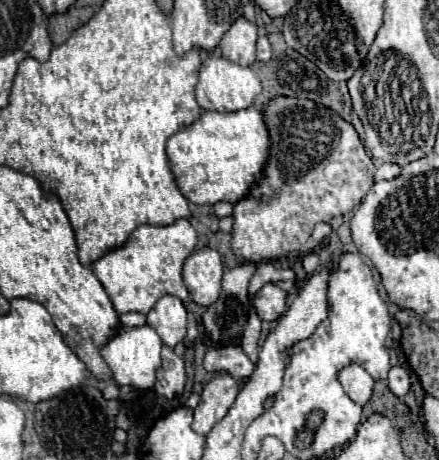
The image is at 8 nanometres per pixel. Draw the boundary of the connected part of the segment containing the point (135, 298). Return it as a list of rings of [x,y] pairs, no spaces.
[[[176,220],[174,224],[168,224],[168,226],[144,224],[130,234],[130,238],[124,246],[116,248],[116,250],[108,252],[106,256],[102,256],[100,260],[96,260],[92,264],[92,270],[98,276],[98,280],[102,282],[104,290],[108,292],[108,296],[114,304],[114,310],[118,314],[124,314],[124,312],[148,314],[148,310],[164,294],[172,294],[172,296],[180,298],[184,302],[184,306],[188,308],[190,332],[188,332],[186,344],[190,344],[190,342],[194,342],[194,338],[198,338],[198,322],[196,322],[196,316],[192,314],[188,290],[182,282],[182,266],[184,266],[184,260],[194,252],[196,244],[198,244],[198,236],[188,220]]]

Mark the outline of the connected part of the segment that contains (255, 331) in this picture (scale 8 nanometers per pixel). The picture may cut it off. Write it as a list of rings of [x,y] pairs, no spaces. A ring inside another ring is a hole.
[[[250,314],[242,334],[242,350],[254,364],[258,360],[258,336],[260,336],[260,318],[256,318],[256,314]]]

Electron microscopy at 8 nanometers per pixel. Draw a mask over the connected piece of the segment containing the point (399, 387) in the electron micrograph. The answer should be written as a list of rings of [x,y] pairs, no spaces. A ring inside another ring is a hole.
[[[392,366],[388,372],[388,386],[396,396],[404,396],[410,390],[408,372],[402,366]]]

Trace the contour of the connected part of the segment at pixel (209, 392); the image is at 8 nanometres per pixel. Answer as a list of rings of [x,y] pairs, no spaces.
[[[220,374],[210,380],[200,396],[200,404],[194,408],[192,430],[208,434],[216,422],[220,422],[238,396],[238,384],[230,374]]]

